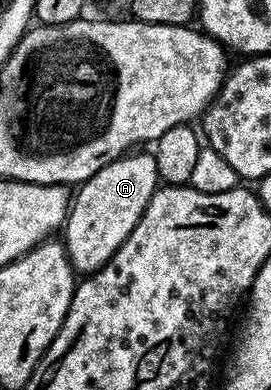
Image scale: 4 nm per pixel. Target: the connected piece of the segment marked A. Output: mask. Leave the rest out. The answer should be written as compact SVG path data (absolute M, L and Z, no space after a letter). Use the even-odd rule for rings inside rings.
M137 150L111 161L76 189L63 225L63 243L65 253L78 273L92 274L100 270L115 250L123 246L139 218L143 218L147 202L151 202L159 187L156 155L145 151L149 150Z

